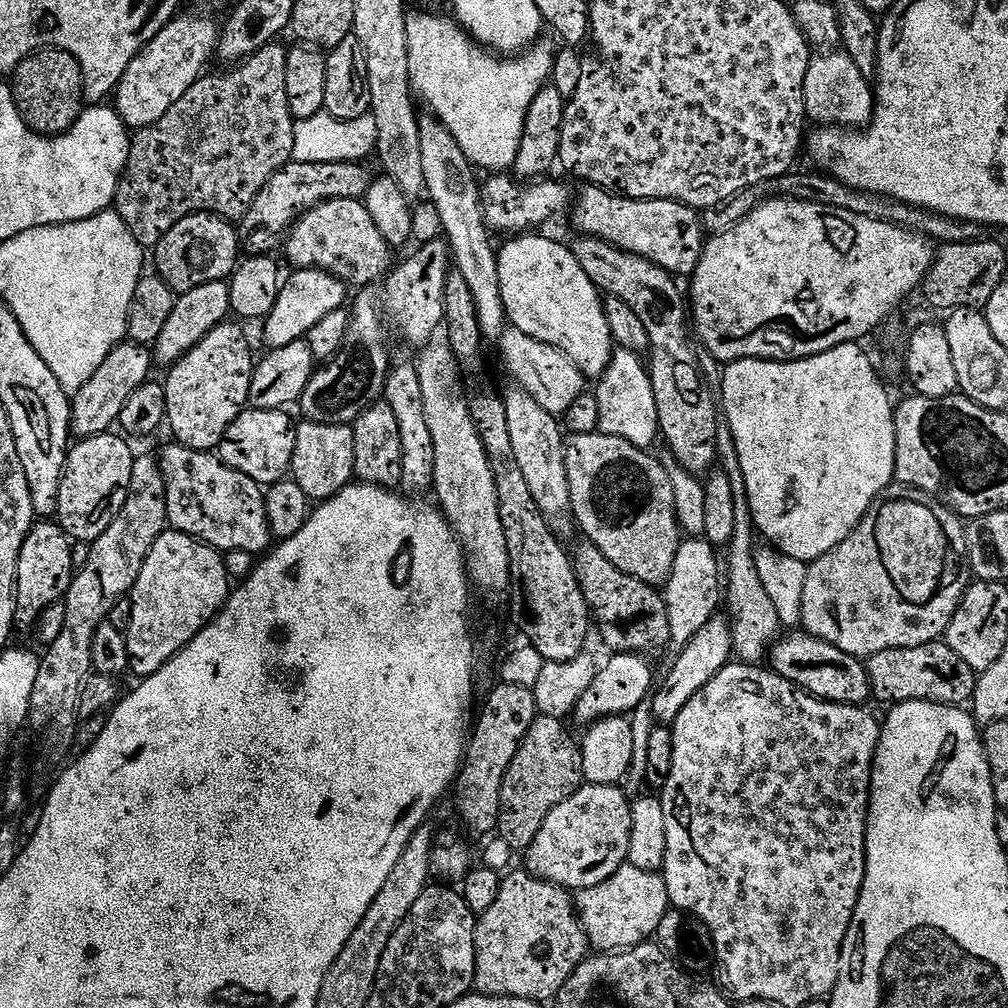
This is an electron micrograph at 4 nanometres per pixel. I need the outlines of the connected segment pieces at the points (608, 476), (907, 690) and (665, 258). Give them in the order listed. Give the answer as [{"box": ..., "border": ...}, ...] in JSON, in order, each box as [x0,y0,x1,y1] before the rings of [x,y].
[{"box":[565,434,682,586],"border":[[[610,434],[569,435],[565,443],[566,474],[569,476],[570,502],[575,523],[585,532],[587,543],[598,546],[620,572],[630,574],[643,584],[660,586],[665,583],[674,566],[682,541],[682,531],[676,520],[674,489],[661,461],[651,451],[636,448],[622,438]]]},{"box":[866,640,977,706],"border":[[[932,640],[917,648],[895,648],[882,650],[878,654],[867,657],[866,667],[872,683],[872,696],[880,699],[884,706],[895,706],[902,702],[921,700],[935,704],[964,706],[971,701],[976,689],[977,672],[946,642]]]},{"box":[570,186,706,278],"border":[[[584,186],[581,189],[570,212],[579,235],[593,236],[630,254],[638,254],[677,278],[694,275],[706,243],[706,229],[697,209],[679,204],[677,200],[631,200],[629,196],[617,196],[605,188]]]}]

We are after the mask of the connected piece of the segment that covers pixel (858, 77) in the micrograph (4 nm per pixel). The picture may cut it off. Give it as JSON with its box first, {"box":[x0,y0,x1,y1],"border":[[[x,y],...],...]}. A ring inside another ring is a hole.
{"box":[804,50,874,130],"border":[[[832,50],[813,59],[806,70],[804,111],[816,126],[831,126],[845,130],[860,130],[872,123],[874,115],[874,88],[858,70],[848,53]]]}

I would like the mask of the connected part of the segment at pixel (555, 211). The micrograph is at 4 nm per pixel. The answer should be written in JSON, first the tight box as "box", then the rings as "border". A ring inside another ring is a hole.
{"box":[480,174,570,234],"border":[[[492,174],[482,184],[480,203],[484,206],[484,222],[493,233],[528,234],[540,230],[547,220],[570,208],[568,188],[553,178],[541,178],[535,182],[521,182],[508,174]]]}

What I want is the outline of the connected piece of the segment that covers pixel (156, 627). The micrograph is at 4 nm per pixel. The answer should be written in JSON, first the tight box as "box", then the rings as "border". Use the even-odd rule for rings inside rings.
{"box":[127,528,232,679],"border":[[[173,528],[159,536],[143,563],[142,573],[136,579],[129,595],[130,626],[127,625],[128,662],[132,674],[144,679],[157,673],[192,641],[224,608],[232,592],[232,582],[225,568],[223,555],[215,548],[202,544],[192,537],[180,534]]]}

